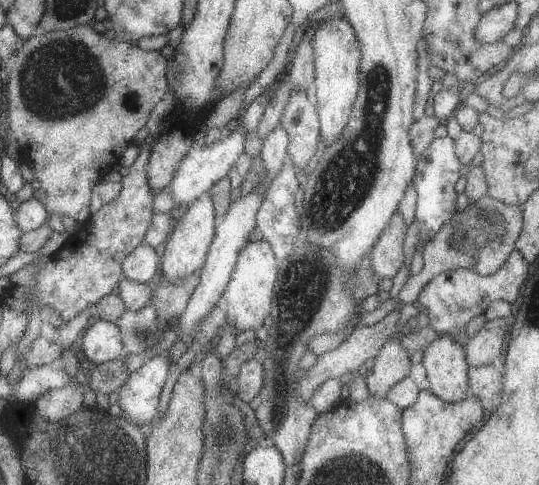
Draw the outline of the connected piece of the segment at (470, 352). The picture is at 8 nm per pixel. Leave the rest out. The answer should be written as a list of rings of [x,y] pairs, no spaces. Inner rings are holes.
[[[491,320],[485,322],[481,326],[481,330],[477,330],[467,344],[463,346],[465,350],[465,362],[469,368],[481,368],[481,366],[489,366],[495,358],[501,356],[503,350],[503,340],[507,338],[509,328],[507,328],[507,320]]]

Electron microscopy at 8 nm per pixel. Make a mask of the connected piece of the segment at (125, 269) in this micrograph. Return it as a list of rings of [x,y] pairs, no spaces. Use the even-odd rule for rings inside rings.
[[[141,244],[135,250],[131,250],[127,258],[123,258],[121,272],[125,280],[137,282],[137,284],[151,284],[153,276],[159,274],[159,264],[161,260],[157,258],[155,250],[151,246]]]

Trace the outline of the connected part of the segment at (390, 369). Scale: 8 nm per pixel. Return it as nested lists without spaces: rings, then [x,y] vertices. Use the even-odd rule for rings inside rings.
[[[395,340],[387,342],[379,354],[373,358],[373,366],[365,378],[369,396],[385,398],[387,392],[403,378],[407,378],[411,370],[409,352]]]

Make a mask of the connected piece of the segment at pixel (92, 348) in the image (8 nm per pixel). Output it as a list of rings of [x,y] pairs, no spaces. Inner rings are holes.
[[[93,320],[89,328],[83,330],[83,354],[93,364],[103,364],[125,354],[119,328],[113,322]]]

